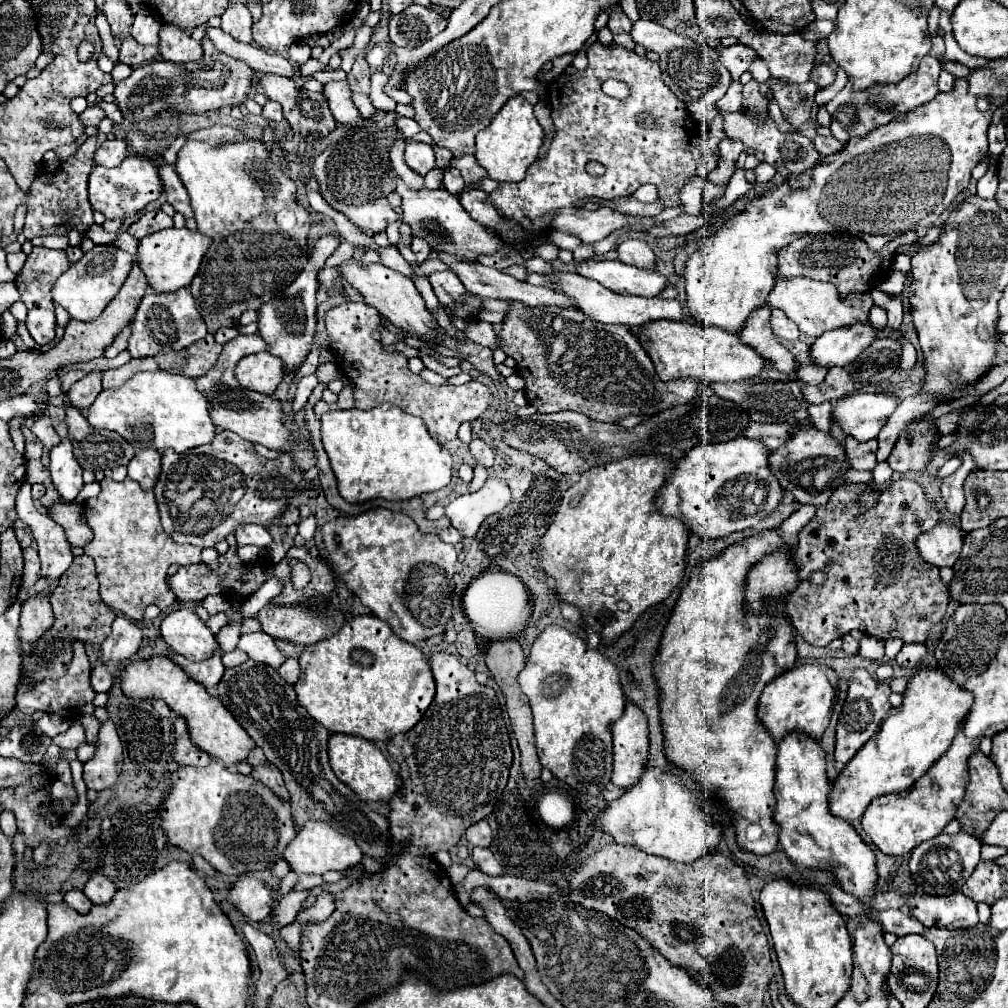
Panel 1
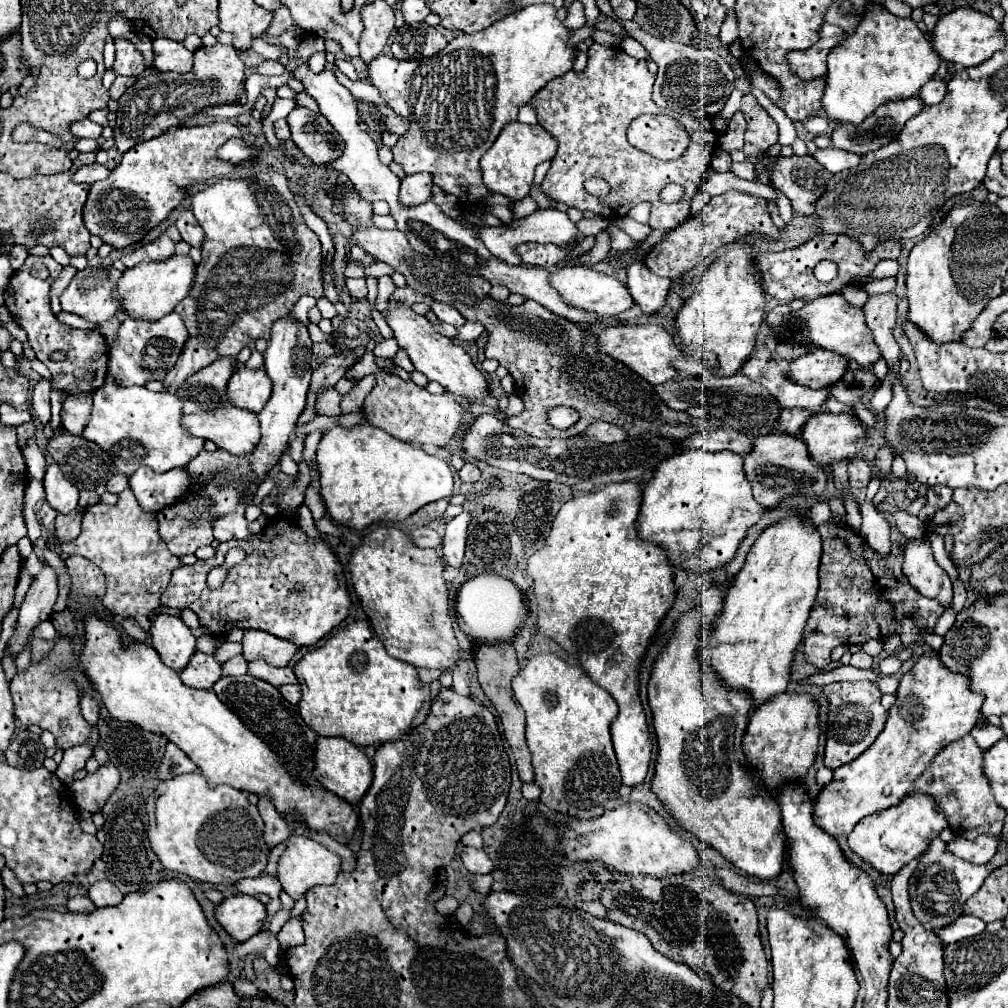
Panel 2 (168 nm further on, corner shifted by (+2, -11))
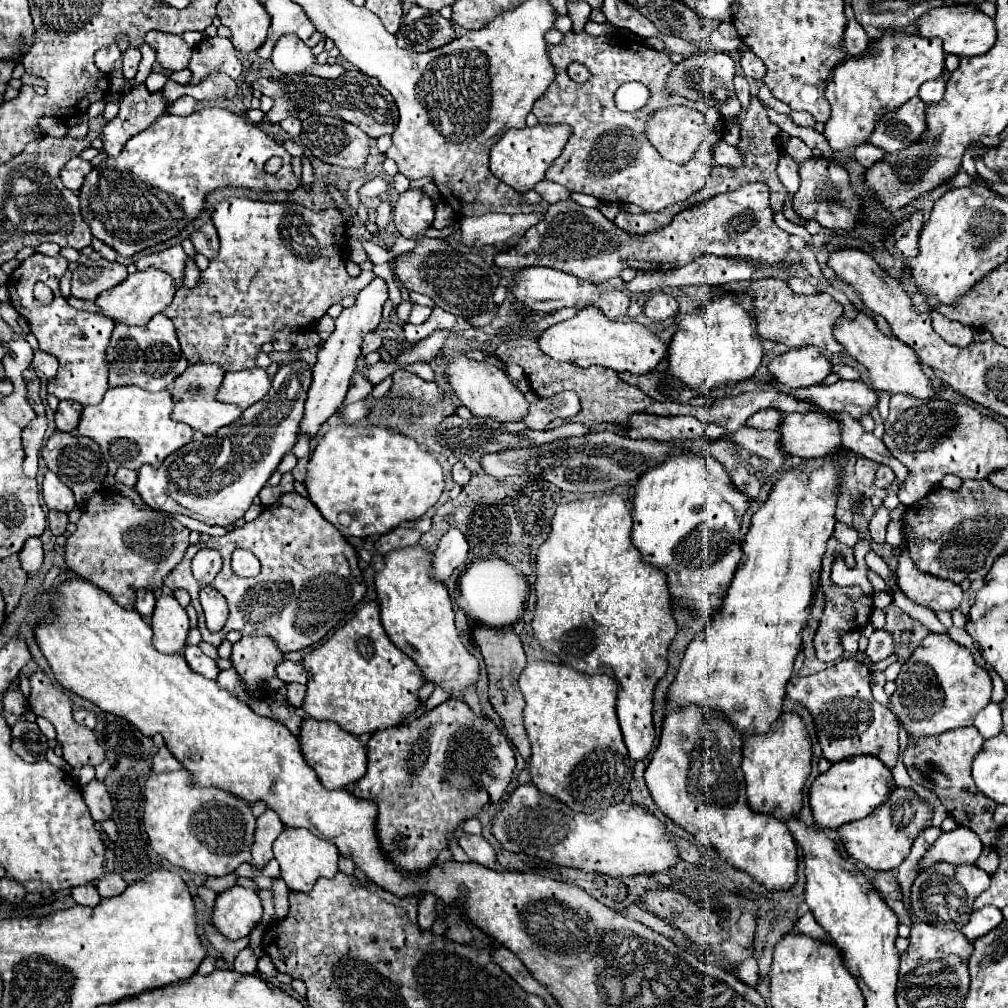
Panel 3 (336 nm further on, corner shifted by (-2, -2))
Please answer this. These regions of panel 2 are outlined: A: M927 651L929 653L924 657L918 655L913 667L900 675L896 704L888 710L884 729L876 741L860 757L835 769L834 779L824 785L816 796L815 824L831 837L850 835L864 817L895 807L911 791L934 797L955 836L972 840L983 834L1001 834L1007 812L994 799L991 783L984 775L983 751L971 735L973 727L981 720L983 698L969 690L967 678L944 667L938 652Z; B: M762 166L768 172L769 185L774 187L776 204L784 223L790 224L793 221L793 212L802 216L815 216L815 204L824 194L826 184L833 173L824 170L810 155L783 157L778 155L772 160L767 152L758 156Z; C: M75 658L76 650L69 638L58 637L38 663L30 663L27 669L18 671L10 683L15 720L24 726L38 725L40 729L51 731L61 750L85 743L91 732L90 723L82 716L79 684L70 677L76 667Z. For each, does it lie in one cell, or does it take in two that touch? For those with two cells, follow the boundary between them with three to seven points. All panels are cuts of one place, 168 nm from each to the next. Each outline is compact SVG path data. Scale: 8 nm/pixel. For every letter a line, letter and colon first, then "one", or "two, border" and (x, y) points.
A: two, border (970, 734), (950, 742), (913, 782), (912, 790)
B: two, border (774, 188), (777, 188), (788, 199), (793, 211)
C: one

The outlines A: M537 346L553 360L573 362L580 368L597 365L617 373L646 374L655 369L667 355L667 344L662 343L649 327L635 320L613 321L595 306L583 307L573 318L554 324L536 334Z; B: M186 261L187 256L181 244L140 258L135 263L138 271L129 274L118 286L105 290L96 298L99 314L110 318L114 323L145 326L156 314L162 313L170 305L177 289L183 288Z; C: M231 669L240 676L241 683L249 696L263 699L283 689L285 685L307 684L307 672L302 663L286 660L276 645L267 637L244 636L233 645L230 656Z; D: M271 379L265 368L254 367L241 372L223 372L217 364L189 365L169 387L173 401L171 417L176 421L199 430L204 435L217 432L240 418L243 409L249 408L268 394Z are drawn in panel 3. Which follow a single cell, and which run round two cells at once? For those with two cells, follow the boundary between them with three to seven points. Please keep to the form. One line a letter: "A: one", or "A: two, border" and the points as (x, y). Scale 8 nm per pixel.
A: one
B: two, border (138, 271), (149, 268), (161, 269), (171, 278), (177, 288)
C: two, border (285, 659), (274, 668), (277, 676), (285, 684)
D: two, border (225, 373), (221, 384), (217, 388), (215, 397), (220, 401), (232, 403), (242, 409)

